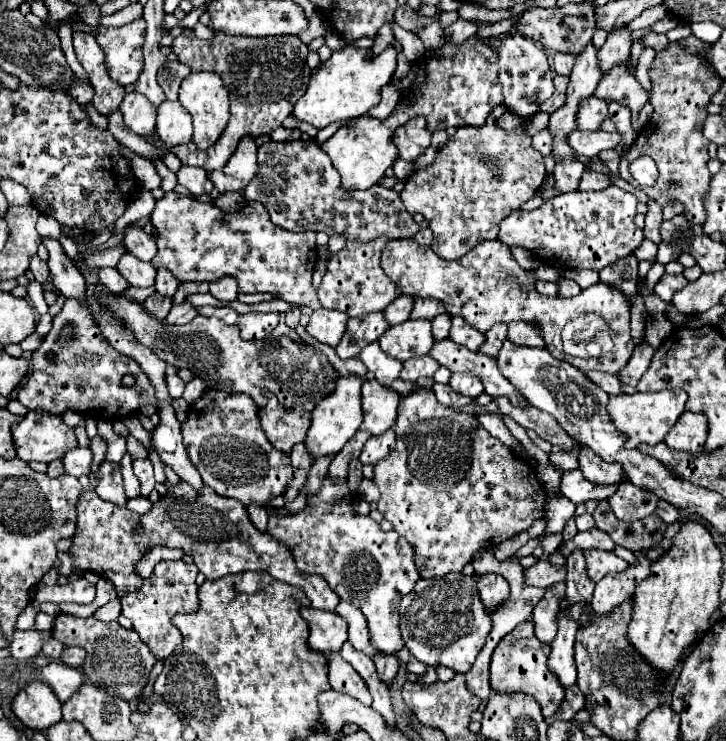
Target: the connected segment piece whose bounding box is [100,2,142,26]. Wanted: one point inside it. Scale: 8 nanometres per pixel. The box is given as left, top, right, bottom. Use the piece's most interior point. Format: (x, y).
(134, 11)

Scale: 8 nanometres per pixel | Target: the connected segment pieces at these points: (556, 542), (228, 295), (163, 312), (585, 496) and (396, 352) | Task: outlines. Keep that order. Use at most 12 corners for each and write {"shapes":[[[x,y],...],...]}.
{"shapes":[[[550,534],[542,542],[542,550],[552,554],[562,544],[562,534]],[[224,276],[210,284],[210,294],[220,302],[234,302],[238,282]],[[152,294],[144,302],[156,318],[166,318],[172,298]],[[576,468],[562,474],[560,492],[574,504],[606,500],[616,486],[588,482]],[[428,320],[388,328],[378,344],[402,362],[434,344]]]}

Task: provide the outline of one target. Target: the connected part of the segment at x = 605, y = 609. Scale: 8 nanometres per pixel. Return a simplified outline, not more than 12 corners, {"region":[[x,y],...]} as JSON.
{"region":[[644,556],[596,584],[592,610],[606,616],[632,600],[650,574]]}

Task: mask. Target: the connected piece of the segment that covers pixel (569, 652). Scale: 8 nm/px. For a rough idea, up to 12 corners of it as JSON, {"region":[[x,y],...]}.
{"region":[[560,610],[548,666],[562,686],[576,684],[578,622]]}

